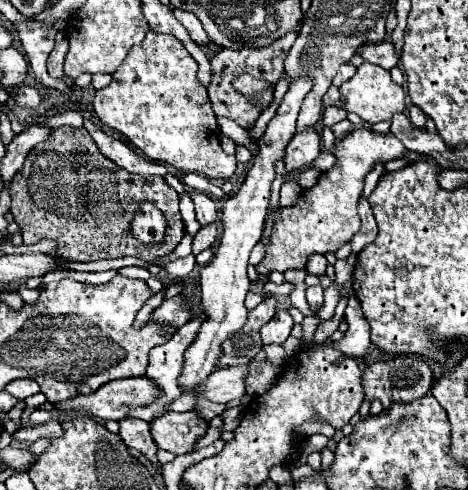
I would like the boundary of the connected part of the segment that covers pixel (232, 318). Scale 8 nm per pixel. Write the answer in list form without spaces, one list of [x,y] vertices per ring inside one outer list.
[[[300,76],[292,84],[292,88],[286,92],[276,116],[268,122],[268,128],[266,128],[264,136],[260,138],[260,154],[254,156],[254,164],[248,170],[248,176],[246,176],[242,188],[238,190],[238,194],[234,194],[232,198],[228,198],[224,202],[224,208],[222,208],[222,240],[220,240],[212,260],[200,272],[202,312],[206,314],[206,320],[200,324],[200,330],[198,330],[192,346],[188,346],[188,350],[184,352],[182,376],[178,380],[178,386],[184,394],[196,392],[194,388],[198,388],[198,386],[190,386],[190,366],[206,366],[206,352],[222,352],[224,340],[232,338],[232,334],[236,334],[240,330],[240,326],[244,326],[244,322],[246,322],[248,310],[244,306],[244,298],[246,298],[248,288],[250,288],[250,280],[246,274],[248,256],[250,256],[250,250],[256,246],[256,242],[260,240],[260,234],[262,234],[262,224],[264,224],[268,198],[270,198],[270,182],[274,178],[274,162],[284,154],[286,144],[294,136],[298,110],[300,110],[304,96],[310,92],[310,88],[312,88],[312,82],[306,76]]]

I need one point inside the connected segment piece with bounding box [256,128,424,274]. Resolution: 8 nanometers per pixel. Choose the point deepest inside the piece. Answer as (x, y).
(325, 216)

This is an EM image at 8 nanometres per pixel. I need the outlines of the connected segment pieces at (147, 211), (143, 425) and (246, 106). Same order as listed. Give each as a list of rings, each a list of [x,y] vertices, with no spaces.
[[[140,202],[140,212],[134,214],[130,224],[132,236],[136,236],[144,244],[160,244],[164,242],[166,228],[168,224],[164,214],[156,206],[152,206],[152,202]]]
[[[124,418],[118,422],[120,424],[120,438],[124,440],[124,444],[128,448],[136,448],[140,450],[156,468],[158,472],[162,472],[160,468],[160,462],[156,458],[156,444],[152,442],[152,436],[150,436],[150,428],[148,428],[148,422],[144,420],[136,420],[136,418]]]
[[[288,32],[284,38],[278,38],[276,42],[272,42],[270,46],[264,46],[264,48],[240,48],[240,50],[222,50],[218,52],[210,64],[212,64],[212,82],[208,86],[208,96],[210,96],[210,102],[212,102],[212,108],[214,108],[214,114],[216,116],[224,116],[224,118],[230,118],[234,122],[238,122],[242,128],[250,128],[254,126],[254,122],[260,118],[262,110],[260,106],[256,106],[256,102],[248,102],[248,98],[244,98],[238,90],[234,90],[232,82],[236,76],[240,74],[250,74],[254,78],[260,78],[264,82],[268,82],[270,86],[276,86],[278,78],[282,76],[284,68],[282,68],[282,60],[284,56],[288,54],[290,46],[294,44],[296,40],[296,32]]]

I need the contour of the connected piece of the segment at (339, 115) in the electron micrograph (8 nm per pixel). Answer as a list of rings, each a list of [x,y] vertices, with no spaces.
[[[326,106],[324,108],[324,116],[322,116],[322,122],[324,126],[334,126],[336,122],[342,122],[348,118],[348,112],[344,108],[338,108],[338,106]]]

